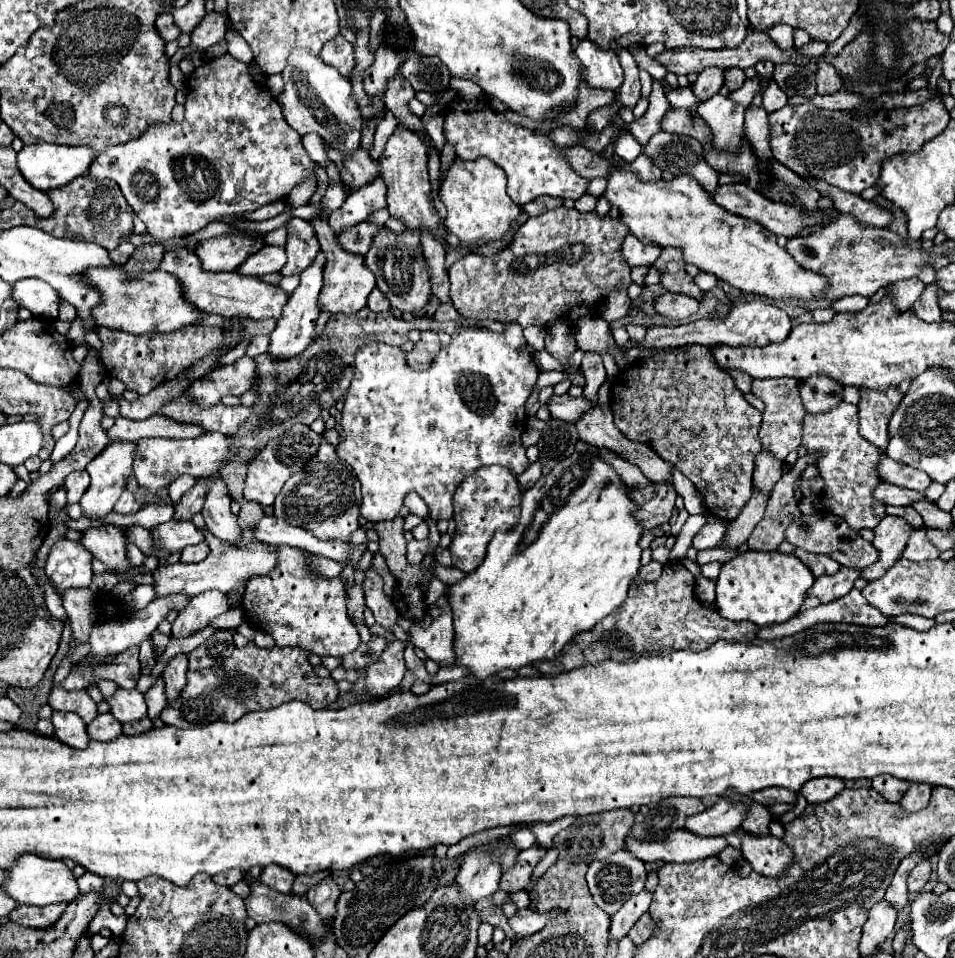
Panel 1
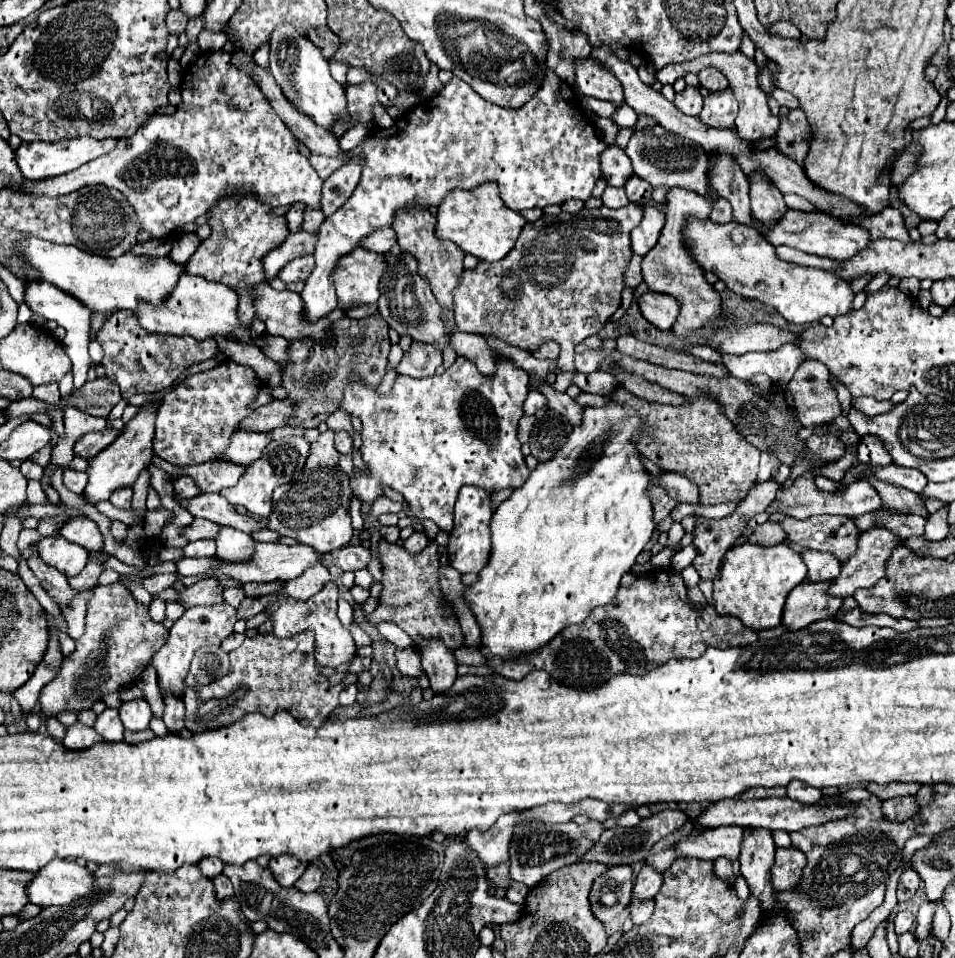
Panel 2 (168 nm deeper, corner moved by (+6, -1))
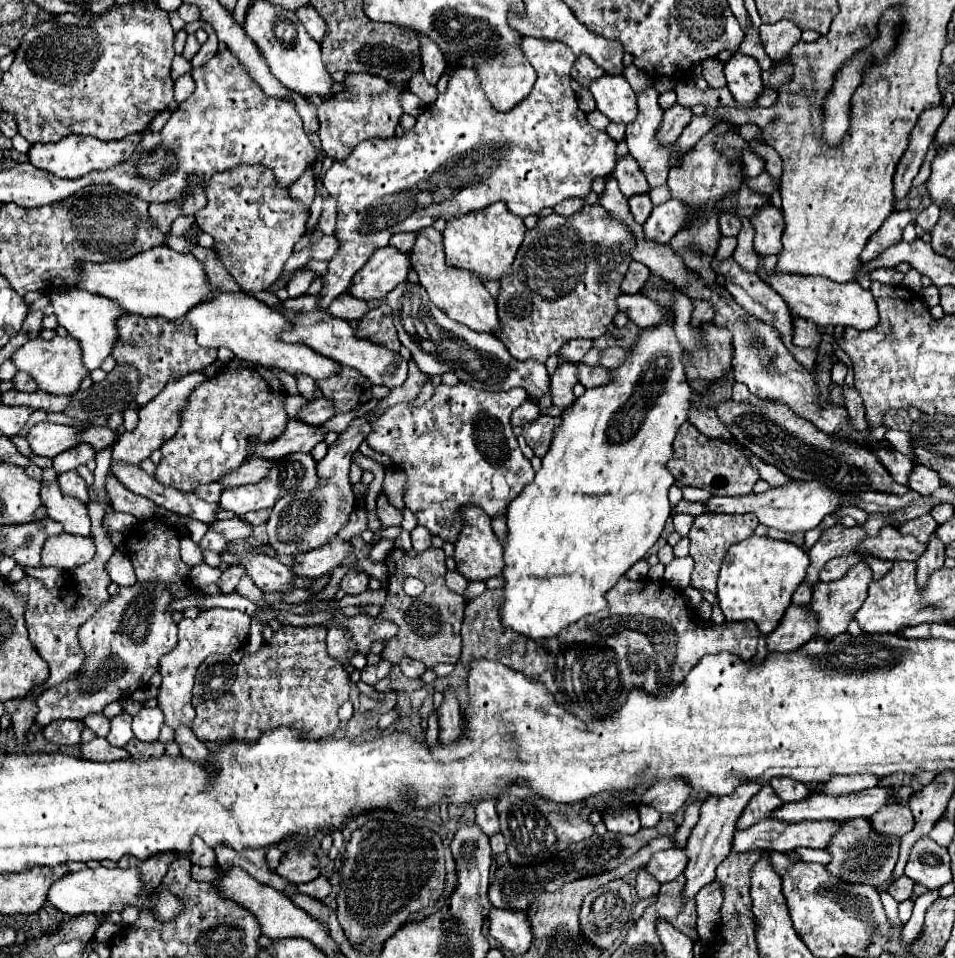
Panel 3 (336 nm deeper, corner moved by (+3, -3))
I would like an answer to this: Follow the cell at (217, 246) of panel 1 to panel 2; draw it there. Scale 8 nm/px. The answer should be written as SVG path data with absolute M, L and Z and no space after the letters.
M250 187L218 199L218 203L208 211L208 225L212 233L200 243L196 253L186 263L186 269L190 275L224 283L234 291L256 287L266 281L262 259L268 251L282 245L290 233L286 217L274 215L270 205L262 203Z

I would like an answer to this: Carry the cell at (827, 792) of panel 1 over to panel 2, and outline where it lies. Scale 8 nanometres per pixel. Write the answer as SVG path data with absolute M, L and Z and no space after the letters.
M792 781L786 785L786 795L794 801L800 801L800 803L818 803L818 799L822 799L822 791L820 789L814 789L802 781Z

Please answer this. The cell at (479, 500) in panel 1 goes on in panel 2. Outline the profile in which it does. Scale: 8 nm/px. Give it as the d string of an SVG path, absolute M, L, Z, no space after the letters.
M462 487L456 509L454 509L454 529L448 543L448 561L460 573L478 573L486 567L490 559L490 493L480 487Z

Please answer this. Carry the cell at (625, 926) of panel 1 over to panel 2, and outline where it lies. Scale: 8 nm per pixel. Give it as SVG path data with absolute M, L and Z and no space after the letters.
M644 863L636 877L632 895L638 899L652 899L660 891L660 887L662 887L662 873L656 871L652 865Z

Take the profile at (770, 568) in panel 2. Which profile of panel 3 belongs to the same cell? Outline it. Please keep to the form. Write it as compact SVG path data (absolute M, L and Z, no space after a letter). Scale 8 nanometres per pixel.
M751 535L745 541L735 543L721 565L717 581L717 597L725 621L755 621L763 635L771 633L791 605L791 595L805 579L807 567L807 553L789 541Z

